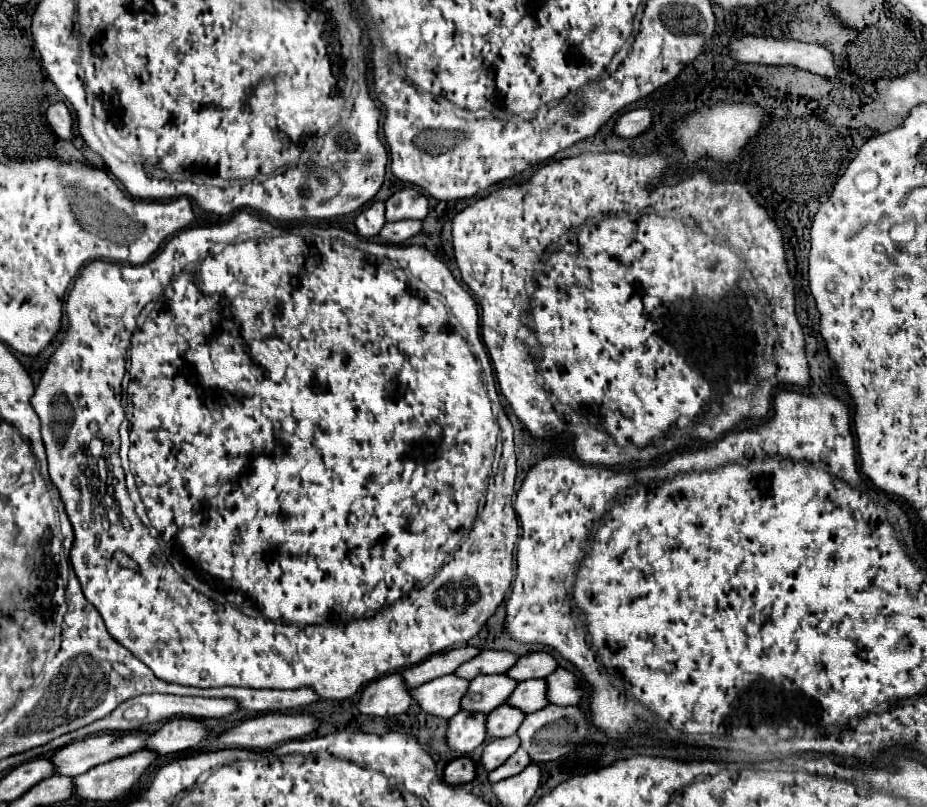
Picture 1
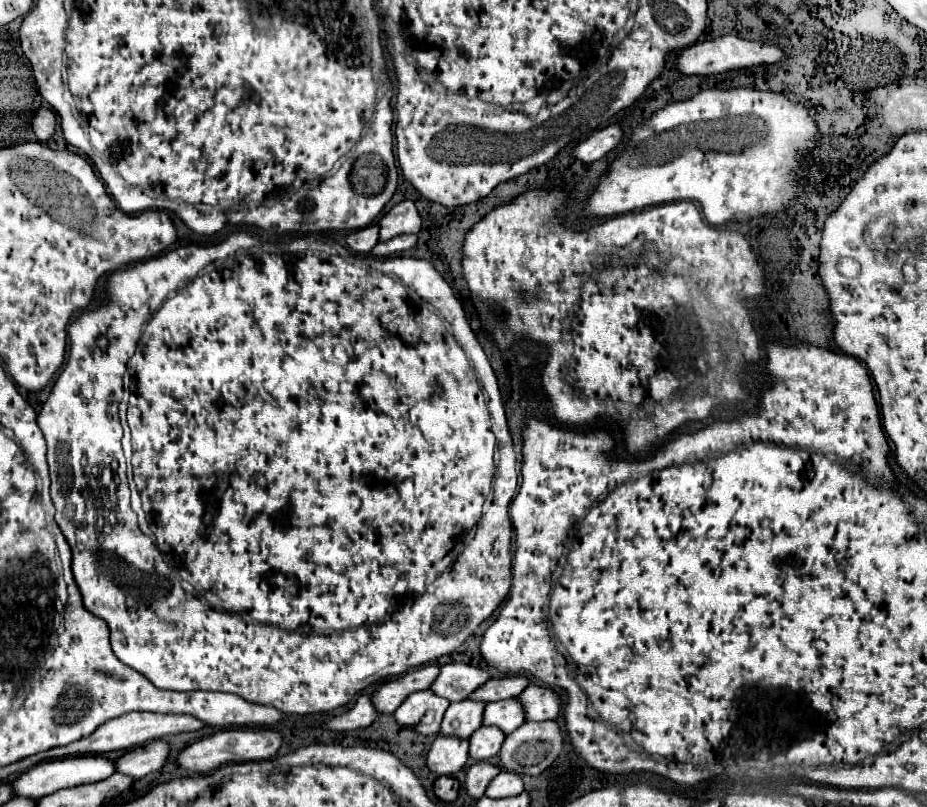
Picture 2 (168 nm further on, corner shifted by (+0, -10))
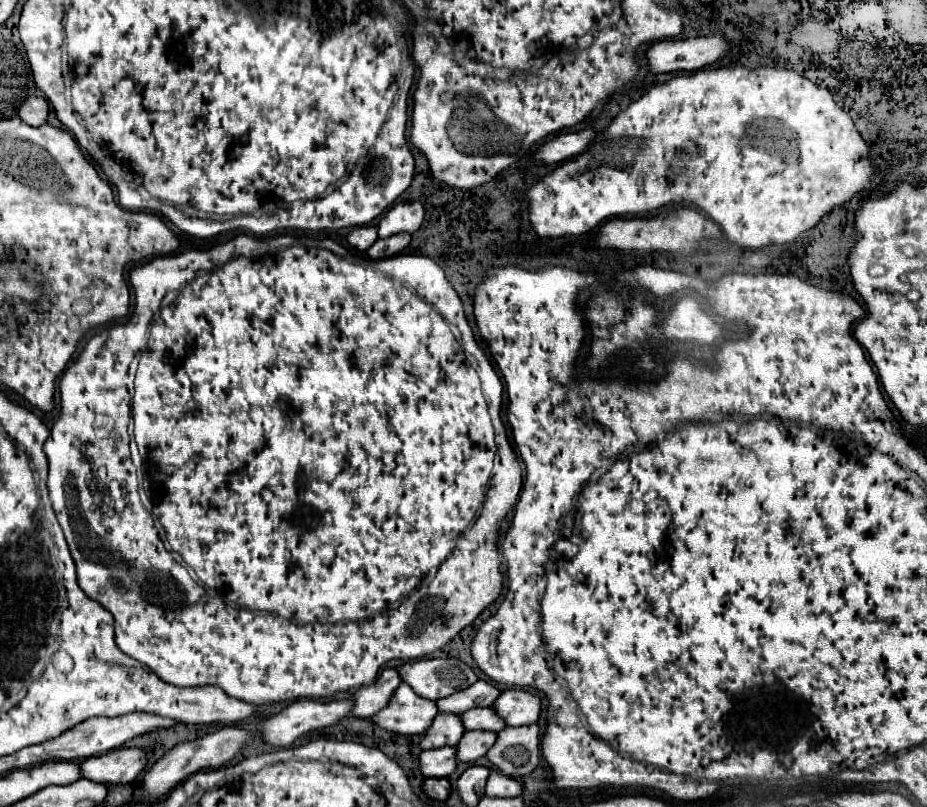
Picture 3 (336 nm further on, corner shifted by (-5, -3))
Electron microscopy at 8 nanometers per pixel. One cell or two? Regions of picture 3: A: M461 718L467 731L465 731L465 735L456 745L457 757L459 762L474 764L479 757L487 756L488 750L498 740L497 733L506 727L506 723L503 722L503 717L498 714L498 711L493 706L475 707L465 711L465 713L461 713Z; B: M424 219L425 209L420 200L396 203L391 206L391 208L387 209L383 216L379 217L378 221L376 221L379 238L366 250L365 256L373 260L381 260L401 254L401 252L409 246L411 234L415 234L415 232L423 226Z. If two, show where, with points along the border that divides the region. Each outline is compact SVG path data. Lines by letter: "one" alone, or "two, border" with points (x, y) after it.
A: two, border (467, 730), (493, 730), (496, 733)
B: two, border (411, 233), (409, 231), (399, 231), (387, 237), (379, 238)

